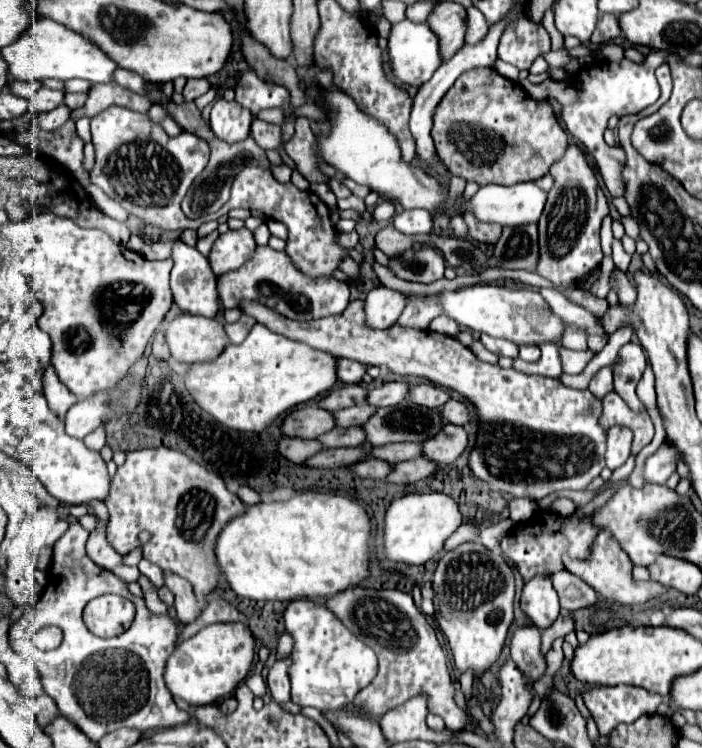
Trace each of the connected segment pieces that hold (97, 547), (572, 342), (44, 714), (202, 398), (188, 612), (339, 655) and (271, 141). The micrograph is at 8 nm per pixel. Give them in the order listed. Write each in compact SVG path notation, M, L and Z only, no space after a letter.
M98 518L96 528L90 532L86 550L88 550L90 558L96 560L104 568L116 568L124 560L122 554L118 554L114 548L110 548L110 542L106 540L106 522L102 518Z
M568 324L566 326L566 334L564 334L564 346L572 348L572 350L586 350L586 340L588 340L588 332L576 324Z
M40 696L38 698L38 706L40 706L40 710L38 710L38 722L44 726L54 714L58 714L58 708L56 708L56 704L54 704L54 700L50 700L50 696Z
M256 324L242 344L228 344L216 360L192 364L184 376L192 400L220 424L240 432L264 432L294 406L328 392L336 380L334 356L294 342L262 324Z
M166 572L164 574L164 582L166 586L174 592L176 596L176 602L174 602L174 608L178 612L178 620L188 626L188 624L194 624L200 614L204 612L204 608L198 606L198 600L194 596L194 590L192 590L192 584L188 584L184 578L172 574L172 572Z
M292 600L284 610L284 626L294 640L290 652L292 702L318 710L344 708L352 704L356 694L366 688L376 676L378 660L374 656L374 650L358 640L358 636L354 636L342 624L342 620L338 620L338 616L326 608L324 600Z
M256 118L252 122L252 130L250 136L254 138L254 142L262 148L262 150L276 150L282 146L282 130L276 124L268 124L260 118Z

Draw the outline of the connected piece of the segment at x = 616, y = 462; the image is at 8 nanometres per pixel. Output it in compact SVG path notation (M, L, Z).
M614 426L608 430L608 448L606 448L606 466L610 470L616 470L626 462L630 456L630 444L632 444L632 432L624 426Z

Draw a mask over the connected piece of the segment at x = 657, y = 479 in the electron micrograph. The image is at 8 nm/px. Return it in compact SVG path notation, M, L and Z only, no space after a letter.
M662 444L652 456L644 462L644 480L646 484L666 484L670 474L676 470L678 450L670 444Z

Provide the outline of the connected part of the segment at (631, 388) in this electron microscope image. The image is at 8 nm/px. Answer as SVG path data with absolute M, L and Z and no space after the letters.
M624 344L612 365L614 390L628 402L632 410L644 410L638 400L636 388L638 380L646 368L646 354L640 344Z

